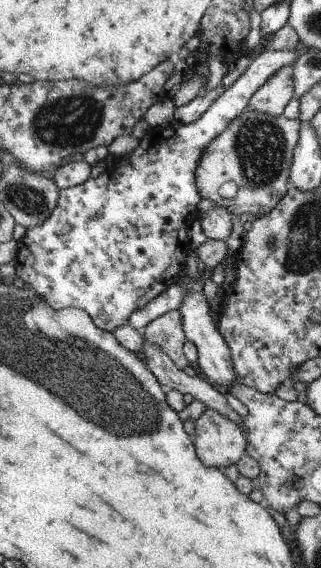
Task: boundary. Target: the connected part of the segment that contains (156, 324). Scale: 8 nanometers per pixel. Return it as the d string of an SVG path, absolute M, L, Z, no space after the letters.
M170 310L153 319L142 332L148 342L168 354L180 369L188 365L189 361L182 352L187 339L183 330L182 314L178 310Z

